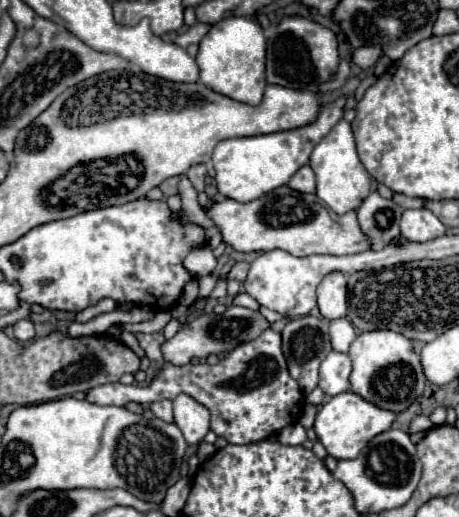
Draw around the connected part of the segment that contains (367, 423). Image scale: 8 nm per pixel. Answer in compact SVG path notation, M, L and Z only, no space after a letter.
M342 392L334 398L330 398L326 404L320 406L314 422L314 430L318 434L318 440L324 444L326 452L334 456L336 460L344 458L356 458L360 450L380 432L390 430L394 424L396 414L388 412L384 408L378 408L376 404L364 400L362 396L356 396L354 392Z

